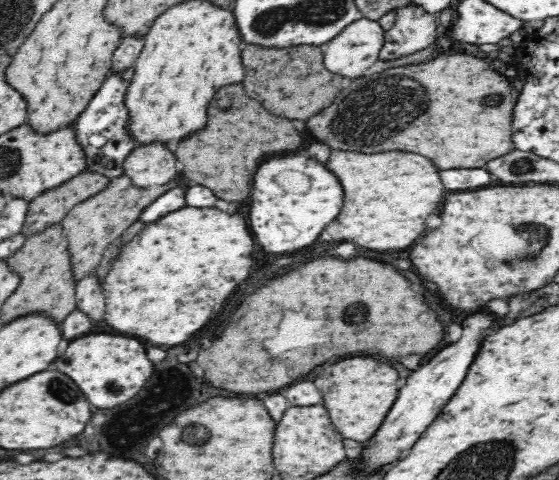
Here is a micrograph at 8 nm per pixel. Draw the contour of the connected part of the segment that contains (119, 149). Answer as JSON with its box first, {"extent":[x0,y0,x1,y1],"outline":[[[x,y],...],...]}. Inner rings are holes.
{"extent":[73,65,138,178],"outline":[[[133,65],[129,69],[109,73],[109,77],[103,81],[99,91],[95,93],[95,97],[89,101],[81,115],[73,123],[76,128],[77,141],[81,144],[87,156],[88,169],[110,178],[123,175],[123,161],[138,145],[138,141],[134,139],[128,128],[130,115],[125,105],[125,94],[127,93],[132,73]],[[91,135],[105,137],[106,143],[99,148],[92,146],[89,143]]]}

